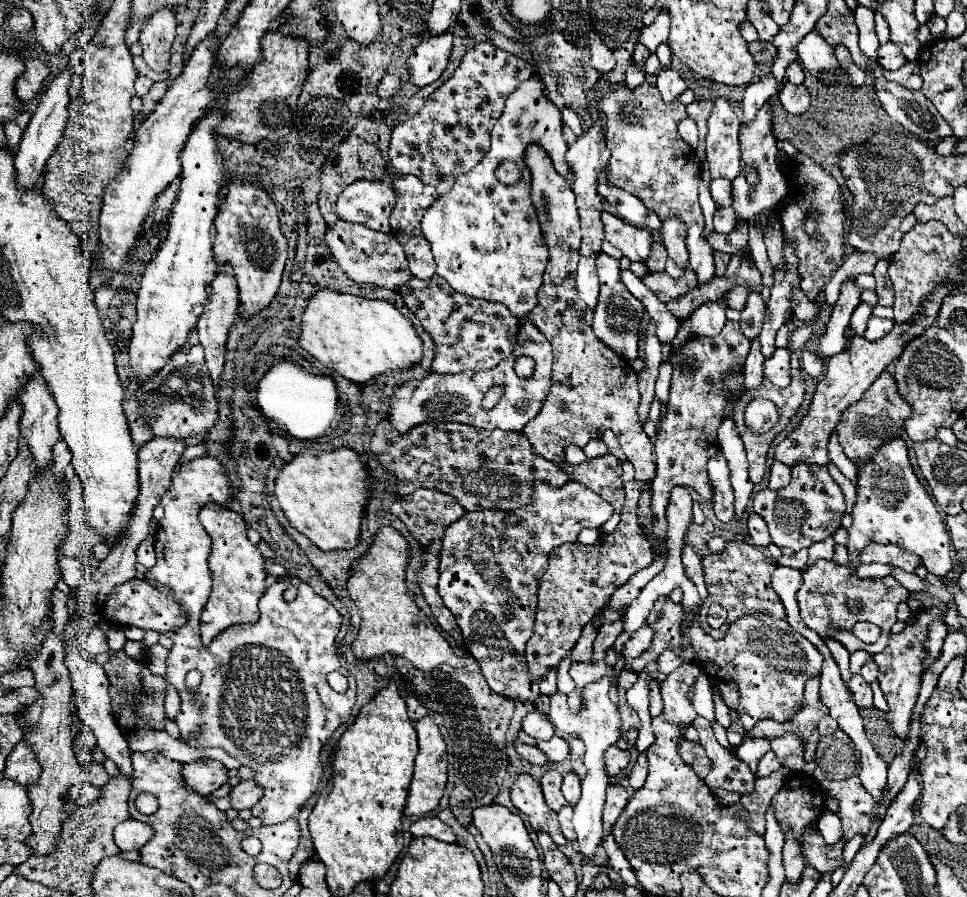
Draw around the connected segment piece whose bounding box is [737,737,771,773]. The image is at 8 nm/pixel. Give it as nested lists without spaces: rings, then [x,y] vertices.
[[[745,737],[745,743],[737,747],[737,755],[741,761],[745,761],[749,765],[749,769],[753,773],[756,773],[757,761],[770,749],[770,740],[766,738],[759,740]]]

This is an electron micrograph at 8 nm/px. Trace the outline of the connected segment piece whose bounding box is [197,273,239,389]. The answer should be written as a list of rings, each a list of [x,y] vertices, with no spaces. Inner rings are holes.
[[[219,273],[215,277],[215,281],[207,289],[205,309],[203,309],[203,315],[199,317],[199,323],[197,323],[199,343],[205,349],[205,361],[207,361],[207,369],[211,373],[211,381],[213,381],[215,389],[219,389],[219,385],[221,385],[221,375],[223,375],[223,365],[225,365],[227,335],[229,335],[229,329],[231,329],[231,325],[233,325],[233,321],[237,317],[237,309],[239,309],[239,301],[237,301],[237,287],[233,285],[233,277],[229,277],[229,273]]]

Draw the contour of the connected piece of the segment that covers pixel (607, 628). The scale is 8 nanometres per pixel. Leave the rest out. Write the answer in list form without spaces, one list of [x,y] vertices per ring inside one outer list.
[[[613,621],[613,623],[605,623],[601,625],[597,639],[593,641],[593,659],[601,661],[605,659],[605,651],[615,643],[615,637],[623,631],[623,621]]]

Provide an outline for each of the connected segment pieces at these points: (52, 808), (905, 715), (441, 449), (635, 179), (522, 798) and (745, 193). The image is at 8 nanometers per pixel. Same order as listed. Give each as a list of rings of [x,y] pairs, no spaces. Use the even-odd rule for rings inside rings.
[[[53,633],[45,639],[45,645],[33,661],[29,661],[29,669],[35,675],[35,689],[41,693],[41,699],[37,699],[33,705],[29,705],[23,713],[33,721],[33,725],[41,725],[41,733],[33,737],[33,745],[37,745],[37,759],[41,761],[41,785],[37,789],[29,789],[33,813],[31,813],[31,825],[33,835],[29,839],[29,845],[33,845],[35,855],[45,855],[53,851],[55,837],[61,833],[61,821],[73,813],[77,807],[77,799],[81,795],[81,789],[85,787],[85,773],[81,773],[81,765],[77,763],[73,751],[71,751],[71,713],[73,713],[73,693],[69,685],[69,671],[63,663],[63,643],[61,639],[55,639]]]
[[[925,609],[925,611],[919,611],[915,615],[915,623],[909,625],[903,633],[899,635],[891,635],[889,637],[889,645],[873,655],[873,661],[877,663],[879,667],[879,685],[881,685],[881,691],[885,695],[885,701],[889,705],[889,711],[885,713],[885,719],[891,723],[893,727],[893,733],[907,741],[909,739],[909,729],[911,729],[911,713],[913,713],[913,705],[917,701],[917,693],[919,693],[919,687],[921,687],[921,673],[923,673],[923,641],[925,641],[925,631],[929,627],[929,621],[933,621],[933,617],[943,617],[939,609]]]
[[[383,419],[373,433],[371,451],[383,467],[395,473],[401,497],[411,495],[417,487],[437,489],[457,499],[465,511],[529,505],[533,481],[541,479],[557,487],[569,481],[569,475],[561,467],[543,457],[533,457],[523,433],[505,433],[499,429],[485,433],[483,429],[461,423],[423,423],[401,435],[391,427],[389,419]]]
[[[643,83],[639,85],[637,93],[631,89],[625,89],[625,85],[615,85],[615,89],[609,89],[609,93],[603,93],[601,97],[601,113],[605,117],[605,139],[607,147],[611,151],[609,167],[611,173],[607,175],[607,181],[619,189],[625,189],[627,193],[639,197],[647,209],[655,211],[659,219],[667,217],[681,217],[687,225],[687,241],[689,241],[689,267],[697,275],[697,285],[705,285],[715,277],[715,267],[713,267],[713,247],[703,241],[703,213],[701,205],[697,199],[697,183],[701,179],[701,163],[695,151],[677,135],[677,123],[687,117],[687,107],[681,101],[673,101],[665,105],[661,101],[661,95],[657,93],[655,85]]]
[[[519,775],[511,789],[511,801],[521,813],[527,815],[531,827],[537,833],[547,833],[557,847],[563,847],[567,843],[567,839],[561,833],[557,813],[553,813],[543,799],[539,781],[535,781],[531,775]]]
[[[769,101],[759,109],[759,113],[755,115],[755,119],[751,123],[741,123],[741,127],[739,127],[741,173],[733,179],[733,209],[743,221],[749,221],[749,219],[753,219],[753,215],[773,209],[773,205],[777,205],[787,195],[787,181],[777,165],[777,147],[775,147],[775,137],[773,137],[771,129],[773,129],[773,123],[771,123]],[[745,167],[757,169],[757,175],[759,175],[757,185],[749,185],[749,181],[743,173]]]

